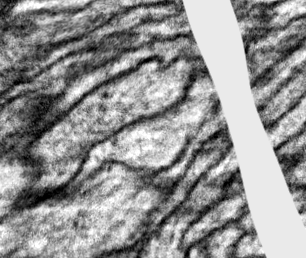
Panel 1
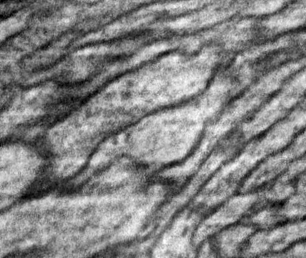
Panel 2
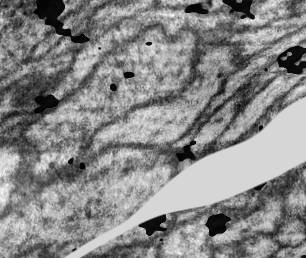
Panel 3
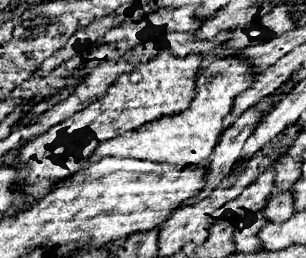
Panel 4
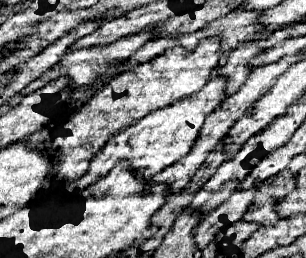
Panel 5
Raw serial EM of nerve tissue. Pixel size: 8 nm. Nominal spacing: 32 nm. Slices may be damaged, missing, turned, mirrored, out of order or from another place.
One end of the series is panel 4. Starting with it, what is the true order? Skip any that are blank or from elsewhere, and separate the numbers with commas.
4, 3, 1, 2, 5

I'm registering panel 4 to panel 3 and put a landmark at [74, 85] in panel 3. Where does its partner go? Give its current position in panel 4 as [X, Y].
[86, 102]

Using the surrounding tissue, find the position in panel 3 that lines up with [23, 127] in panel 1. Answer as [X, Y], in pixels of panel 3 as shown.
[24, 109]

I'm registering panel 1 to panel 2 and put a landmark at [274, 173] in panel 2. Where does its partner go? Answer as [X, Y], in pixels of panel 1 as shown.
[292, 159]

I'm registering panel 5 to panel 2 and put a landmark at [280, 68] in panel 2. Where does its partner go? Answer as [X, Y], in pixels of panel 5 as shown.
[277, 62]

